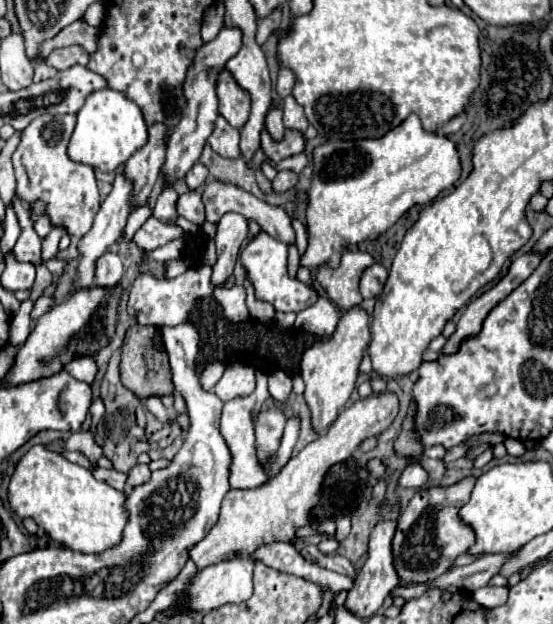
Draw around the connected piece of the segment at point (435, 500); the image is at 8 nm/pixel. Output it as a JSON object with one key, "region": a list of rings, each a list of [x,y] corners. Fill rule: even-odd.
{"region":[[[466,476],[452,486],[422,488],[414,494],[410,504],[404,508],[396,534],[394,534],[394,566],[402,580],[426,582],[448,570],[454,560],[468,552],[476,542],[476,536],[464,520],[460,520],[460,508],[470,500],[470,492],[476,484],[474,476]]]}

